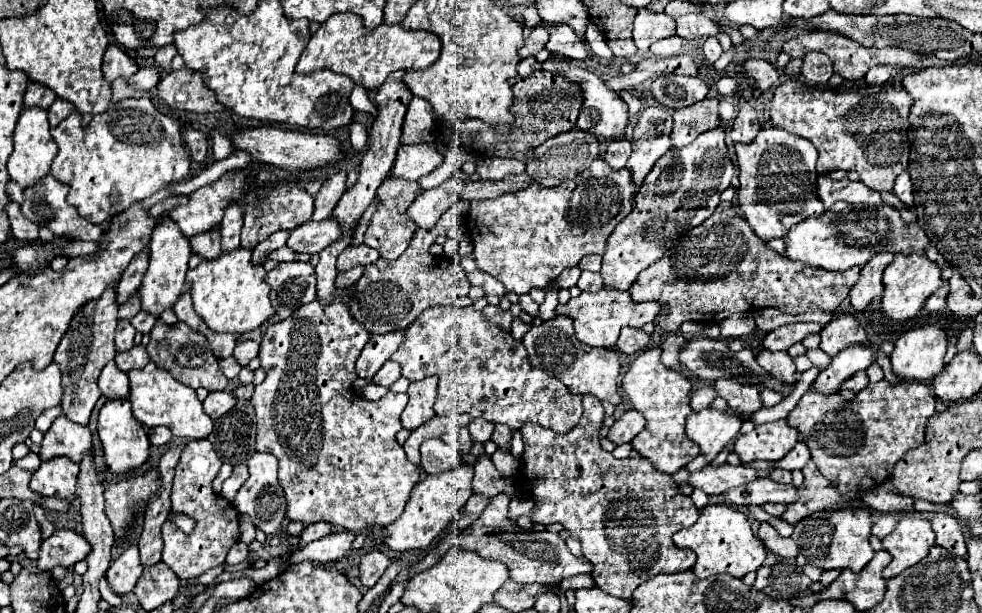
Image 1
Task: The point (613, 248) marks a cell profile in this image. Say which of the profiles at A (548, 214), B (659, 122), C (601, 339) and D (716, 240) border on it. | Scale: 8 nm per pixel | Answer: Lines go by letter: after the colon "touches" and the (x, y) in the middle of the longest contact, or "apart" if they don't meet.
A: touches (619, 223)
B: touches (652, 167)
C: touches (615, 288)
D: touches (665, 252)

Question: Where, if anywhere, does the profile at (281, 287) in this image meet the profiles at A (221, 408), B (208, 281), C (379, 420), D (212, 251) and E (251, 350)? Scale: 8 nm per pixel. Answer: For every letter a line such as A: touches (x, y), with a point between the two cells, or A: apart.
A: apart
B: touches (269, 293)
C: touches (298, 308)
D: apart
E: apart

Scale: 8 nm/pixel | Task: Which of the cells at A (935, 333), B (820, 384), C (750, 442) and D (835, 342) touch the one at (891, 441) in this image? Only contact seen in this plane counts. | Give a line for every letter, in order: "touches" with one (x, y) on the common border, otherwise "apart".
A: touches (917, 380)
B: touches (823, 394)
C: touches (791, 426)
D: apart

